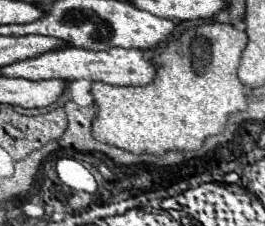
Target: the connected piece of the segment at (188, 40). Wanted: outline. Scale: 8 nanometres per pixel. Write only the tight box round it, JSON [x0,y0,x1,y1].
[92,19,248,155]

